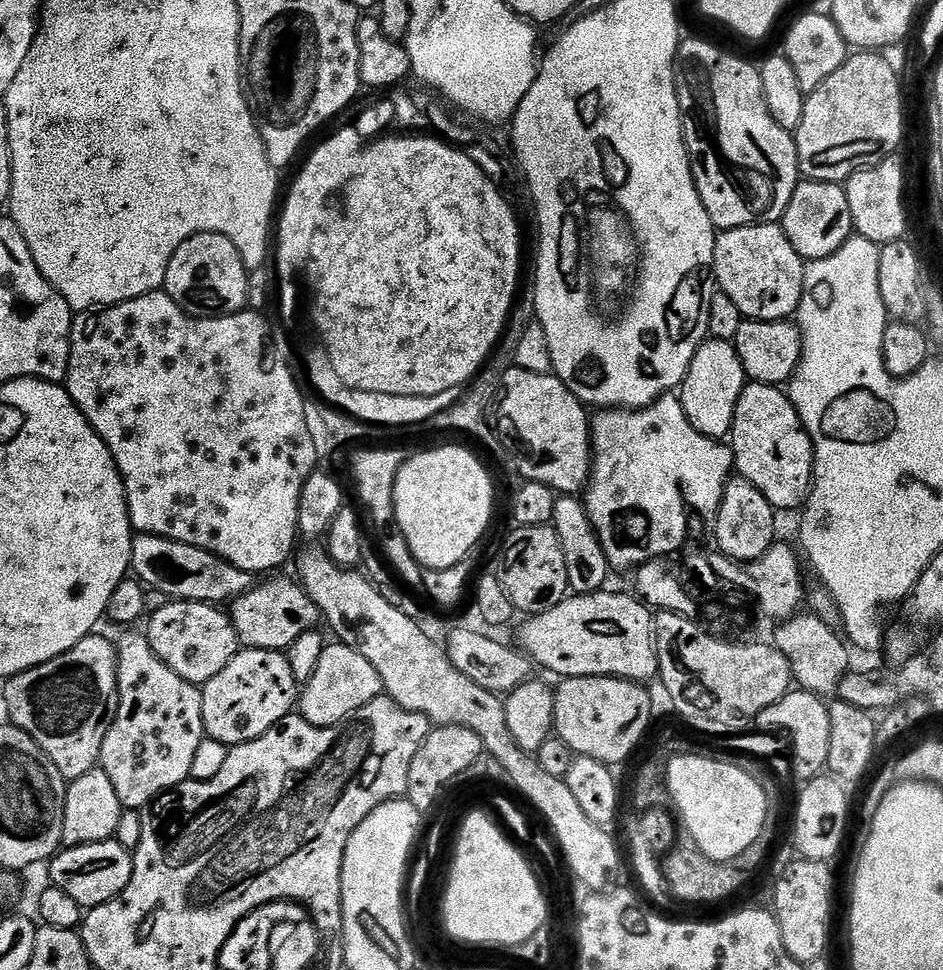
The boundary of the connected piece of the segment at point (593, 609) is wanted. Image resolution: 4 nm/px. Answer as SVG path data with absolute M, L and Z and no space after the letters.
M608 591L572 594L554 610L528 616L515 643L533 665L541 664L556 678L613 676L648 682L658 672L653 613L635 595Z

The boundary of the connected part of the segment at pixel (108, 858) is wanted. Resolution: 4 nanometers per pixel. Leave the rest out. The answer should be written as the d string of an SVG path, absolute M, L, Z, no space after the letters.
M116 839L103 840L102 842L94 842L93 844L79 844L73 848L65 847L56 853L51 860L47 861L48 876L51 887L58 890L66 890L66 894L70 894L70 898L74 898L74 902L80 904L81 909L96 908L100 904L105 904L114 899L118 894L122 894L122 890L126 890L126 886L132 877L132 857L133 853L129 849L123 848Z

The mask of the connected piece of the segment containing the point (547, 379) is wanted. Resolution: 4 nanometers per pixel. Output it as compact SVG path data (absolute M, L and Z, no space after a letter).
M515 366L506 370L506 374L500 379L498 391L494 397L494 411L490 416L490 435L487 437L486 443L488 443L489 450L492 451L510 471L517 472L517 474L520 475L519 479L521 481L533 480L534 482L542 482L546 486L550 486L552 491L557 494L576 496L577 494L583 493L588 483L588 476L592 472L592 434L590 431L589 409L554 374L534 374L530 370L522 370Z

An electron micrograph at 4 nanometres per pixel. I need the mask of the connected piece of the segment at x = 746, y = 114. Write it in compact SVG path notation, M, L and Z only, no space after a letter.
M687 37L676 49L676 93L680 117L684 119L684 144L688 148L692 177L712 225L727 230L783 221L786 206L790 206L790 198L794 198L794 190L802 179L800 159L795 135L778 126L766 106L759 67L704 40Z

